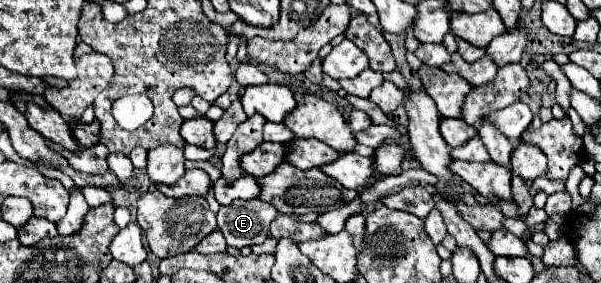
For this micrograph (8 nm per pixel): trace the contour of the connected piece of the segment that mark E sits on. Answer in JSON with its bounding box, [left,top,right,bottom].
[217,199,277,247]

